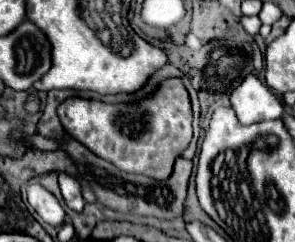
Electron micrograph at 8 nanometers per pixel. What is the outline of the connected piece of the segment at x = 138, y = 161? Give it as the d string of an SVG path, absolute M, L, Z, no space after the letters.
M180 78L166 80L154 96L140 100L138 104L106 104L98 100L84 100L84 98L68 98L58 106L58 118L68 134L76 136L88 150L96 156L108 160L110 164L118 166L122 172L142 174L152 180L168 180L172 174L172 166L176 156L188 146L192 138L192 108L186 88L182 86Z

